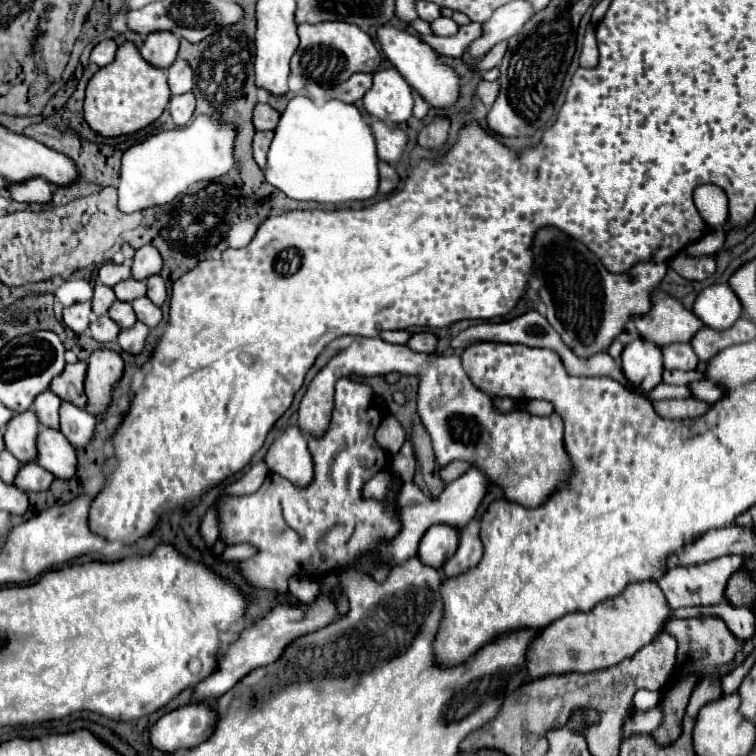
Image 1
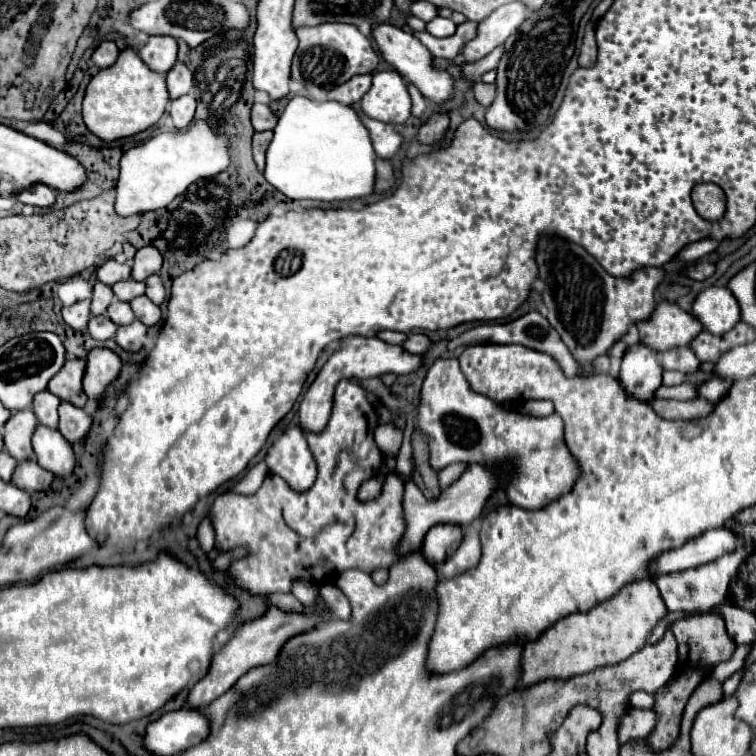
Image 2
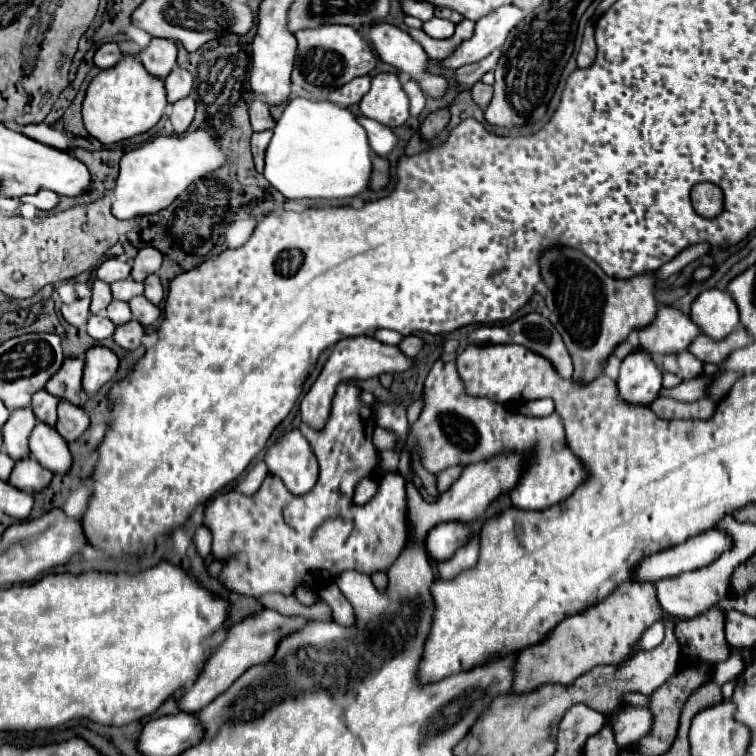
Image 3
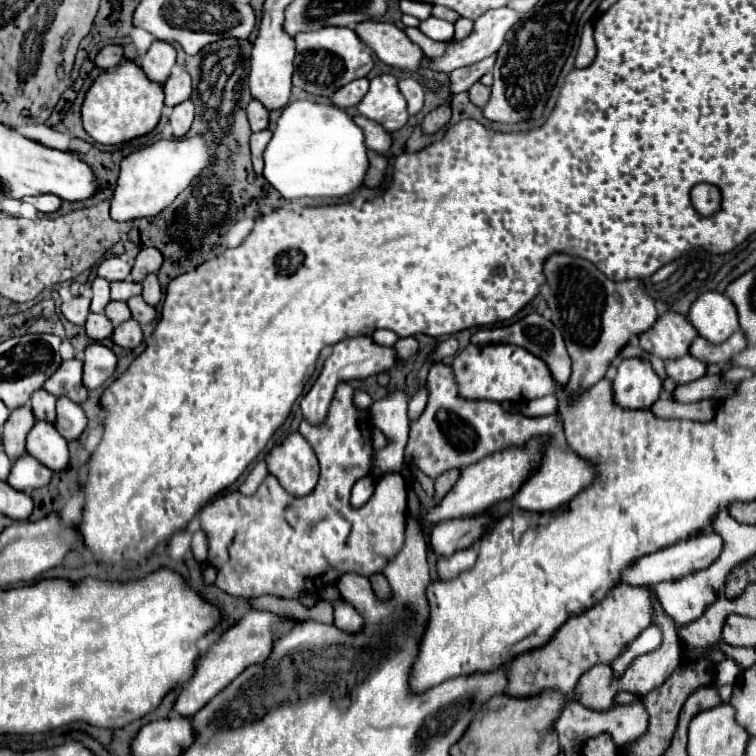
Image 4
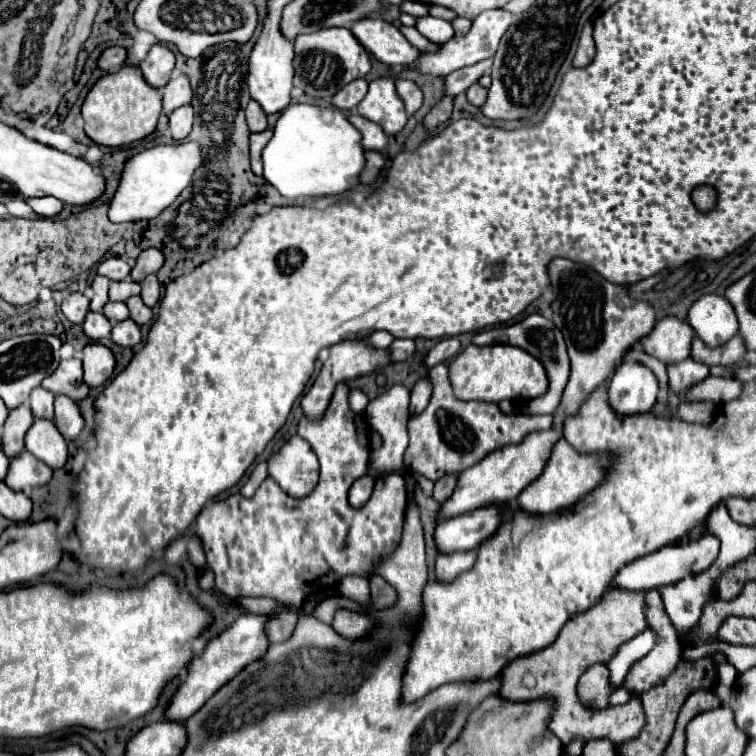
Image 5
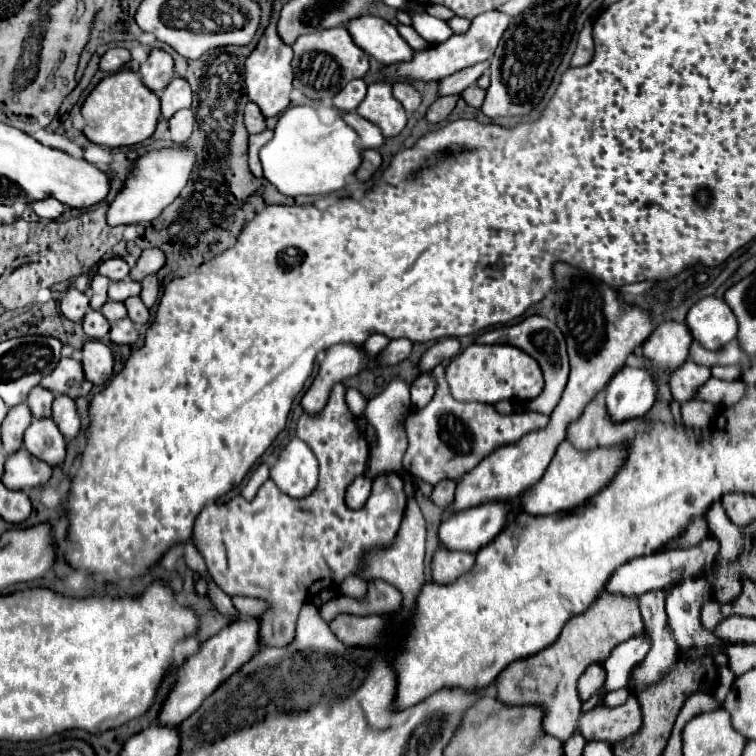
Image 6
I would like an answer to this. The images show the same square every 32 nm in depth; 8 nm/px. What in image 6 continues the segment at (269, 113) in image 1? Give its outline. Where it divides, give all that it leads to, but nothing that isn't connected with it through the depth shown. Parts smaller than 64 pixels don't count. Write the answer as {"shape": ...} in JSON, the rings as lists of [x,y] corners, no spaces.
{"shape":[[[248,102],[246,104],[246,110],[244,110],[244,122],[246,122],[246,128],[250,134],[258,134],[266,128],[266,118],[262,116],[260,108],[256,108],[256,104]]]}

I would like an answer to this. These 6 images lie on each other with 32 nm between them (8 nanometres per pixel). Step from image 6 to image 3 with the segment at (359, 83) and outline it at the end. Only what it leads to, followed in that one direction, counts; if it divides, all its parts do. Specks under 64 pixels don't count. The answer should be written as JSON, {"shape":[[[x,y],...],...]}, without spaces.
{"shape":[[[358,76],[348,84],[332,90],[328,94],[328,100],[340,106],[352,106],[352,104],[358,104],[368,90],[370,90],[370,76]]]}

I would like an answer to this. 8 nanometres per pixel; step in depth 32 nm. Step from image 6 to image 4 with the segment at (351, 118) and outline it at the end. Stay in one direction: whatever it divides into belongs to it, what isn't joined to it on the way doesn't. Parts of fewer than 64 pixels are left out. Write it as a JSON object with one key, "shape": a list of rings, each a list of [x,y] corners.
{"shape":[[[360,114],[354,116],[354,122],[364,130],[366,144],[368,144],[370,150],[374,150],[374,152],[378,152],[382,156],[388,154],[388,150],[392,146],[392,134],[386,128],[382,128],[378,122],[368,120],[368,118],[360,116]]]}

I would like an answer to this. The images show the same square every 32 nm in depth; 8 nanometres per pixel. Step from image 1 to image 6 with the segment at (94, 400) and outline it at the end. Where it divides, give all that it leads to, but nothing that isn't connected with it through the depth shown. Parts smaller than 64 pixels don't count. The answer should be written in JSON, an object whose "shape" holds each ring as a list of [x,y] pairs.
{"shape":[[[86,342],[82,348],[82,364],[84,364],[84,376],[94,386],[106,384],[112,376],[114,358],[108,346],[102,342]]]}

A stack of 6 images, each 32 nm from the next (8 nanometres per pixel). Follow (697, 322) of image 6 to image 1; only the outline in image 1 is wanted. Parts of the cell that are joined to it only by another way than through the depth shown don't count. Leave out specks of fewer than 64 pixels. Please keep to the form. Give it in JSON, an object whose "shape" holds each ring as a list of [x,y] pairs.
{"shape":[[[712,284],[698,294],[692,312],[706,326],[724,330],[730,328],[740,318],[742,304],[736,292],[732,292],[730,284]]]}

